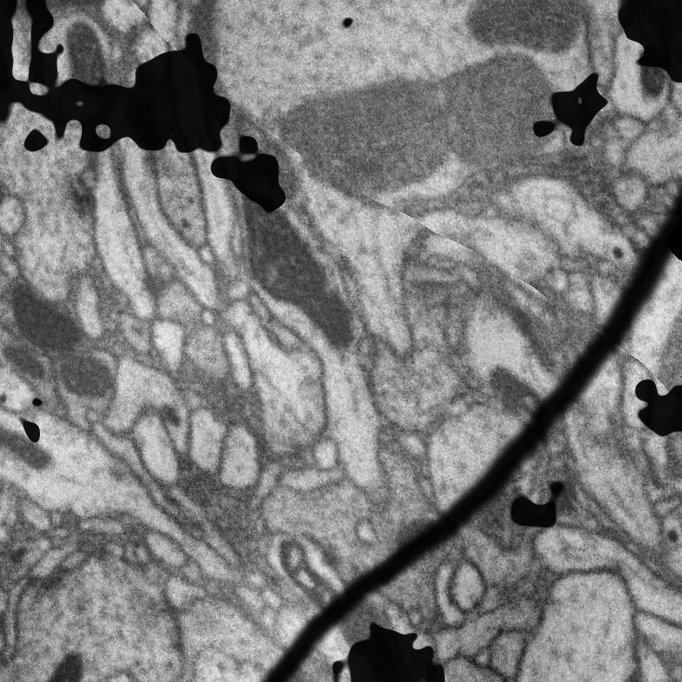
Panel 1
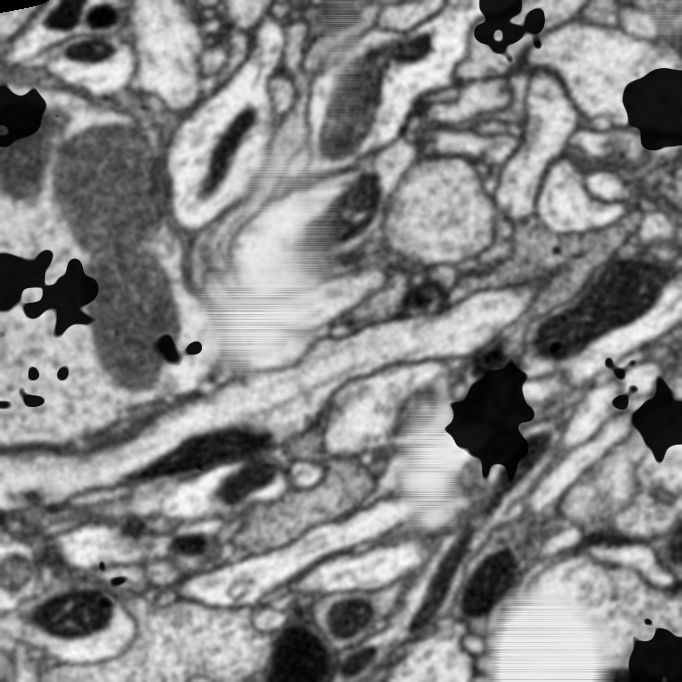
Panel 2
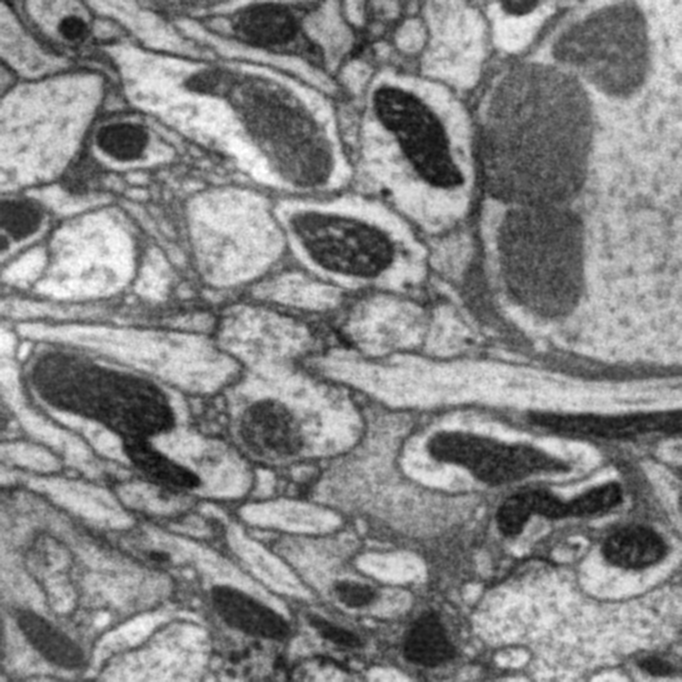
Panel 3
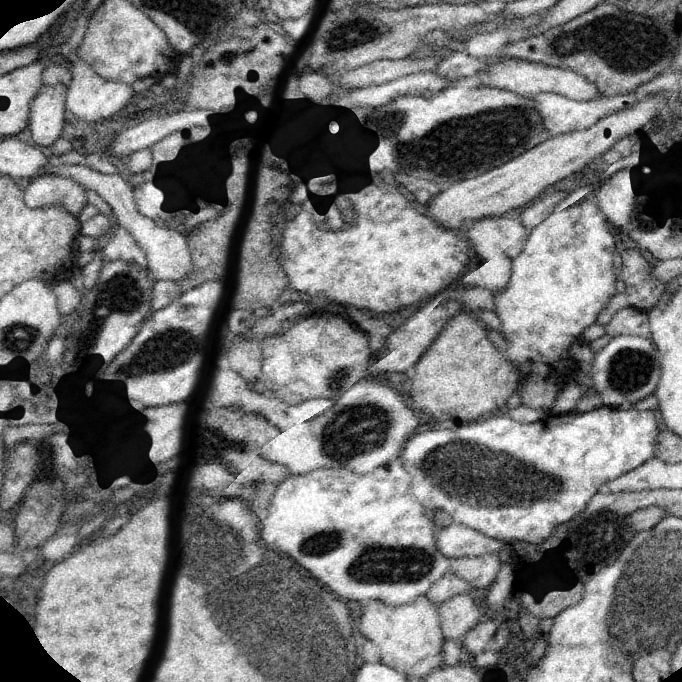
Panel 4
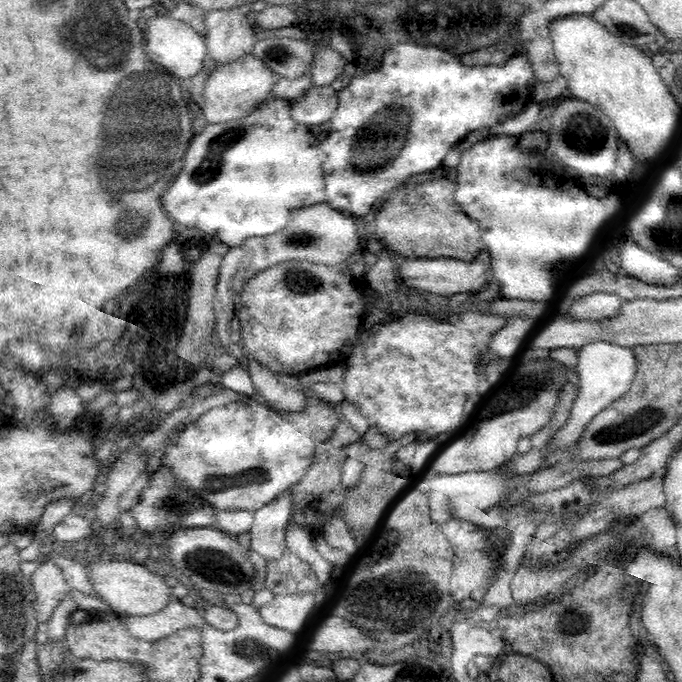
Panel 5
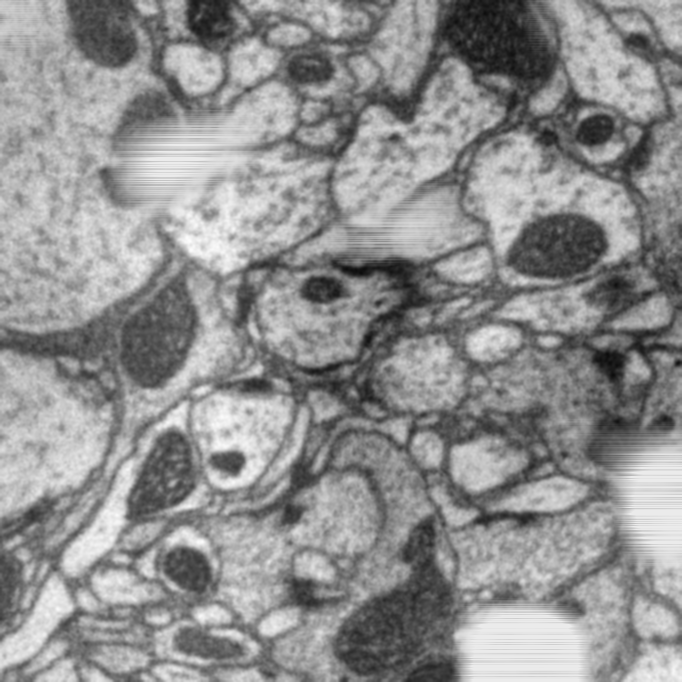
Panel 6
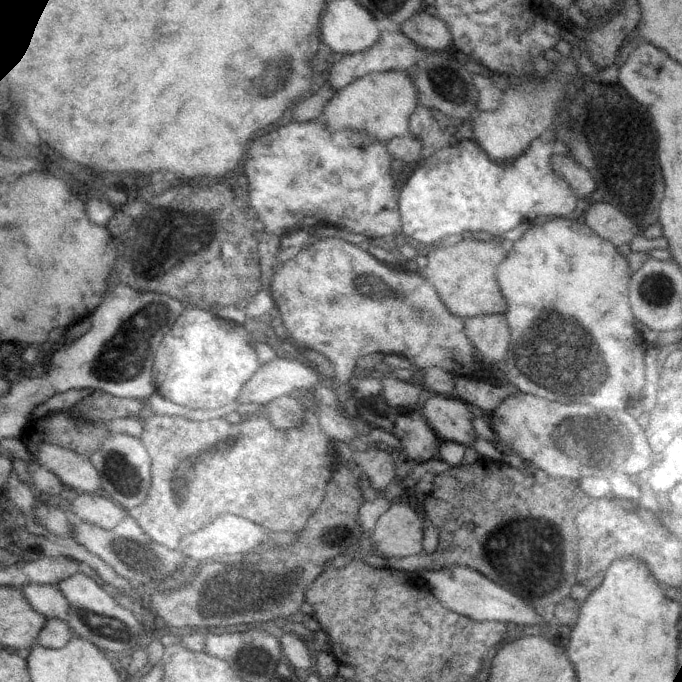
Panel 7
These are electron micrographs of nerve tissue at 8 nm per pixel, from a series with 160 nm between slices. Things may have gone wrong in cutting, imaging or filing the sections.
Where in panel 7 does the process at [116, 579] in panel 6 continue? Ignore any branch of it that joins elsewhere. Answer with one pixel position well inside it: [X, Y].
[77, 474]

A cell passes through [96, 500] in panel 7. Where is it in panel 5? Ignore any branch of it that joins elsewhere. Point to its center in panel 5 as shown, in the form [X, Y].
[291, 612]

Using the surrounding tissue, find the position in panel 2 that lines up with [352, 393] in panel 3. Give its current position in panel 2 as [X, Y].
[338, 394]

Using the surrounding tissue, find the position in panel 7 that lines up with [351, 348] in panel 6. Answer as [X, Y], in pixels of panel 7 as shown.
[346, 354]

